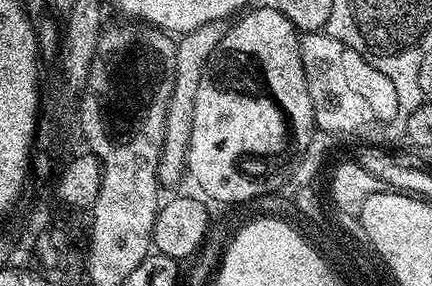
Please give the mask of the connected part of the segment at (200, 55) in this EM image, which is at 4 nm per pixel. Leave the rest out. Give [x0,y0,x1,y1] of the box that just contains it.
[158,19,229,188]

